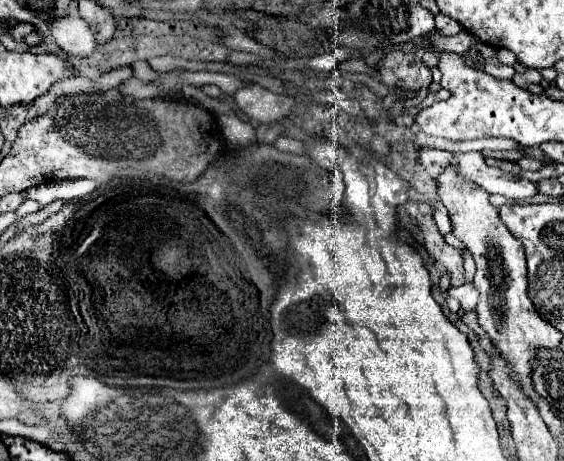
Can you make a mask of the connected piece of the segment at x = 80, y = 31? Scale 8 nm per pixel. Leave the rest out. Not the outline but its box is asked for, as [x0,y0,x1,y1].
[49,16,97,56]

